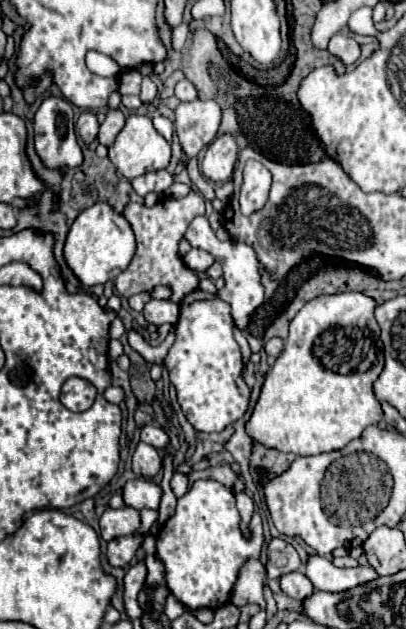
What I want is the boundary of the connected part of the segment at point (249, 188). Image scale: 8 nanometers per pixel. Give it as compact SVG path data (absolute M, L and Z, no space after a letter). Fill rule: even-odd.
M249 160L243 170L243 186L239 196L241 212L250 215L263 208L267 202L269 188L271 188L269 170L261 162Z

